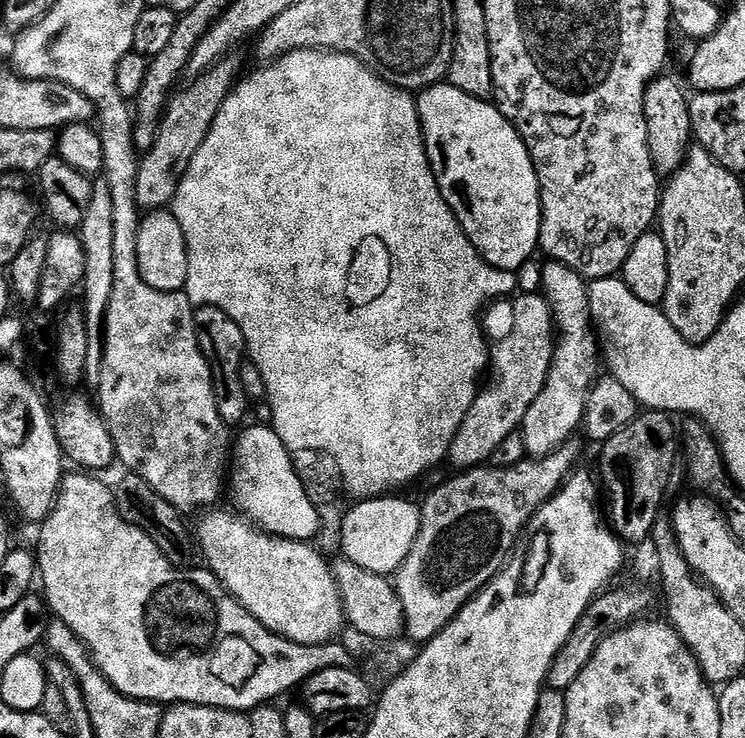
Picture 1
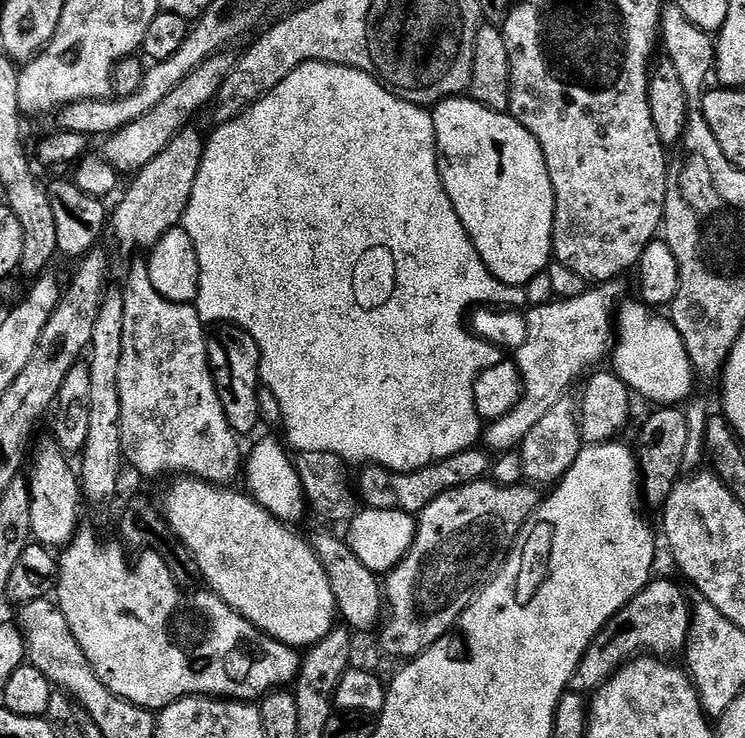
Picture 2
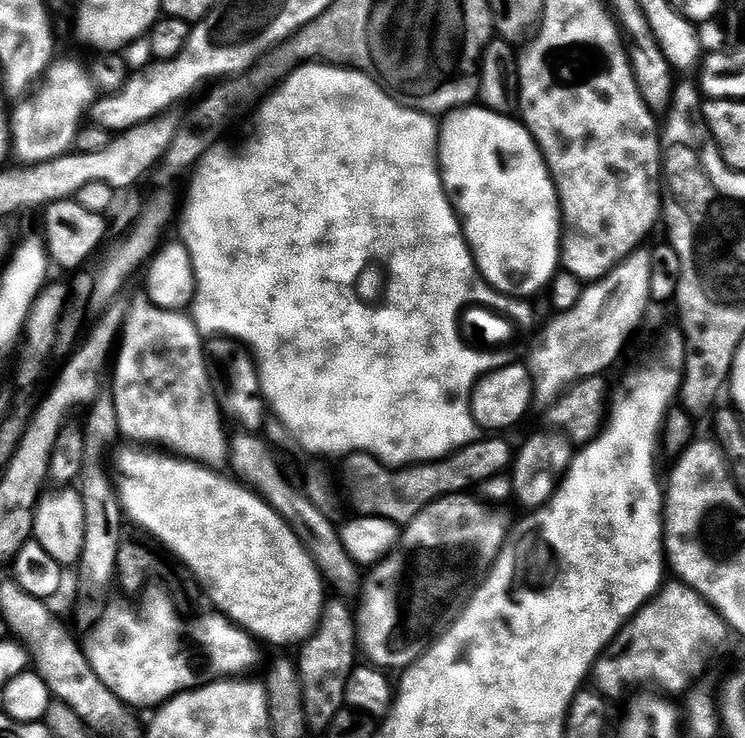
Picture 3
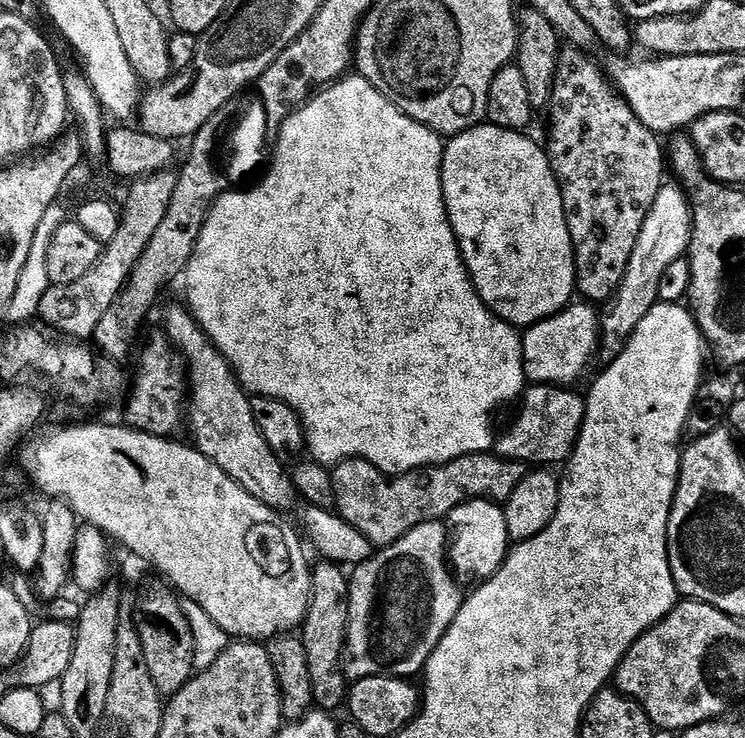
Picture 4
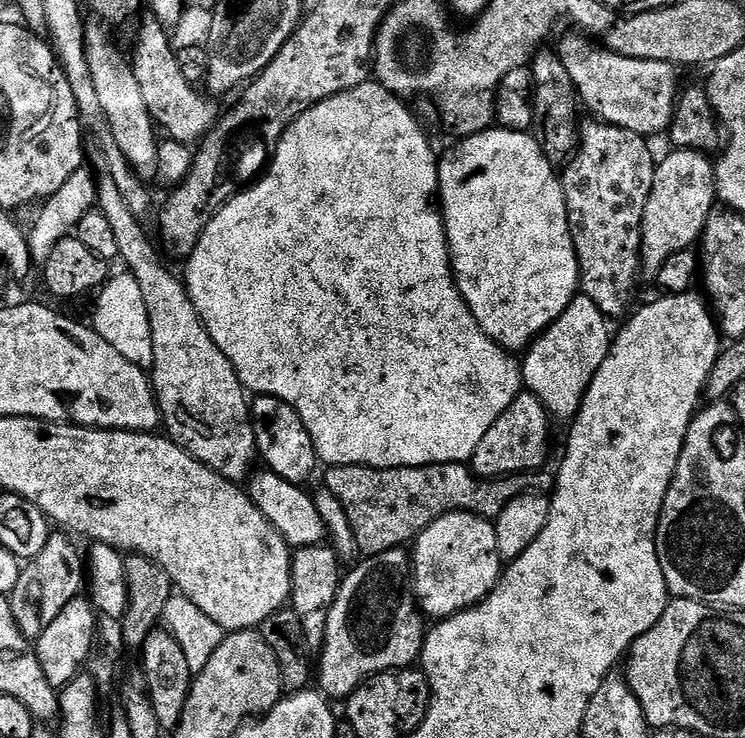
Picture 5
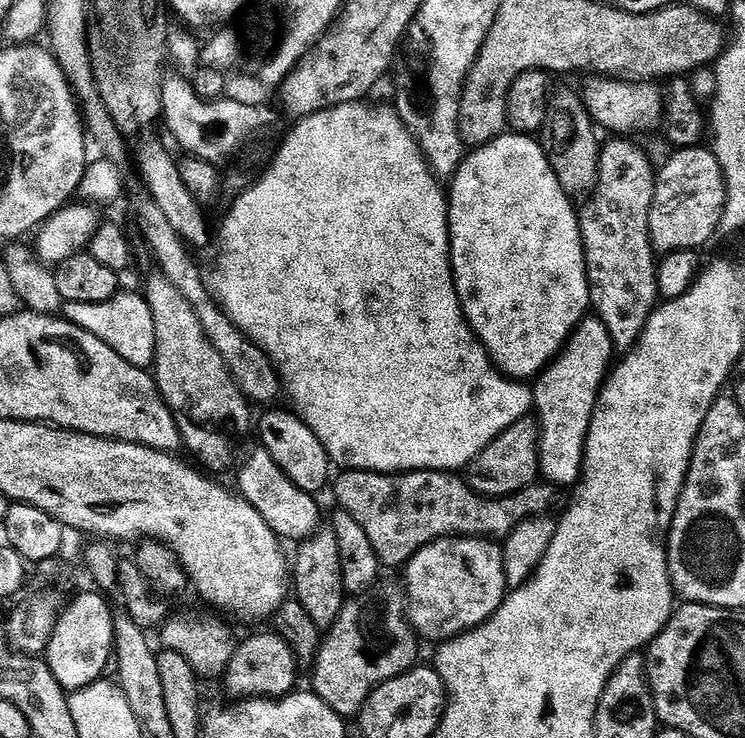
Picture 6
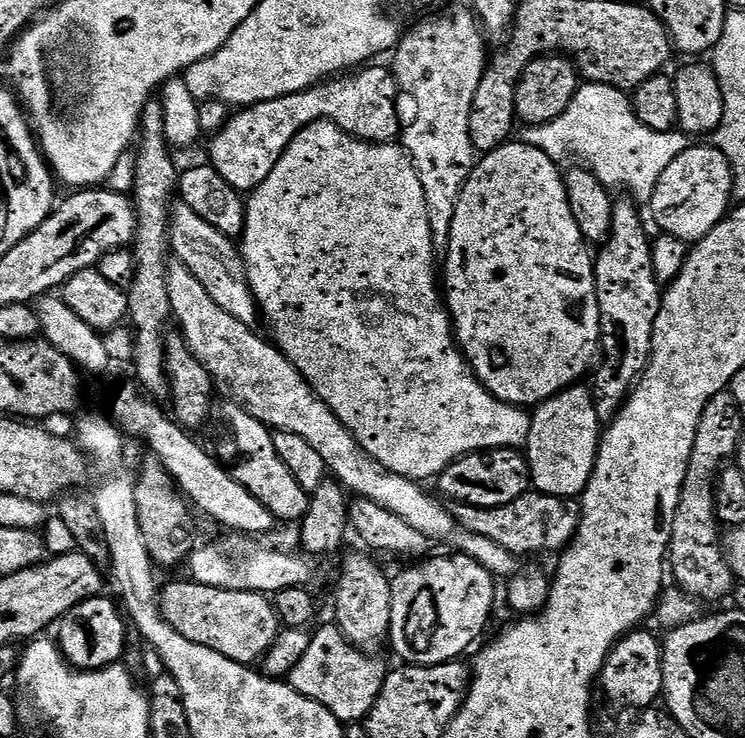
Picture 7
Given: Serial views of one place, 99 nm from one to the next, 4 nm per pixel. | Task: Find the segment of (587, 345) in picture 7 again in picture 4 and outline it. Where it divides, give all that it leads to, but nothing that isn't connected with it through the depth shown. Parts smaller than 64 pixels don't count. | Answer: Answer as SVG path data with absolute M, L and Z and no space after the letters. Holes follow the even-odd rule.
M481 122L475 128L467 128L464 132L451 137L445 143L444 161L440 167L444 205L448 211L448 221L454 230L456 240L460 243L460 257L462 257L464 264L468 268L468 277L472 279L472 285L476 287L480 299L489 305L501 320L520 330L525 330L531 327L532 324L536 324L540 320L562 311L573 303L574 293L576 292L576 255L572 249L572 239L566 222L560 184L556 180L556 175L552 172L552 164L548 161L547 151L541 145L539 148L530 137L524 135L528 134L523 131L511 132L508 128L495 128L490 123Z

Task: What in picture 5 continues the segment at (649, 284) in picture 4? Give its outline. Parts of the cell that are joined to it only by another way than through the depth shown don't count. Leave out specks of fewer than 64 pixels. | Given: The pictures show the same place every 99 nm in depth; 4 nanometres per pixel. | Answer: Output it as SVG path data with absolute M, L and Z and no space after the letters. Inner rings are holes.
M672 150L665 160L656 165L654 186L650 190L650 198L646 202L646 210L640 227L640 266L643 275L655 278L658 270L662 270L662 262L670 258L670 254L678 254L682 250L692 248L703 237L708 220L714 215L718 204L716 191L716 170L713 161L703 152L691 150Z

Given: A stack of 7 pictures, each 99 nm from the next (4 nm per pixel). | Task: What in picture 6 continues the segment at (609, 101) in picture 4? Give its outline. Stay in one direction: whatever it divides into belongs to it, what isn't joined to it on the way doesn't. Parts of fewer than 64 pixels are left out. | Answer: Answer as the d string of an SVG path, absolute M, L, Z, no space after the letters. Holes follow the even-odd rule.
M605 143L600 149L600 169L596 190L587 201L588 213L580 216L580 237L584 243L584 265L588 275L588 298L594 316L605 324L617 353L627 353L636 345L646 322L658 307L656 281L657 253L650 238L650 210L654 202L657 173L647 156L638 148Z

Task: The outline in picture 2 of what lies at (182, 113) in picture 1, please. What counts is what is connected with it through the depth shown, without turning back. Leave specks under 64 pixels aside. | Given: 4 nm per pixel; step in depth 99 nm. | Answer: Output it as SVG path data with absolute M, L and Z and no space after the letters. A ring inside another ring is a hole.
M189 126L177 134L154 162L150 162L141 172L131 177L132 185L124 196L124 201L110 216L110 232L124 248L144 248L151 250L172 228L181 227L190 194L194 190L194 178L198 178L200 163L204 157L205 137Z

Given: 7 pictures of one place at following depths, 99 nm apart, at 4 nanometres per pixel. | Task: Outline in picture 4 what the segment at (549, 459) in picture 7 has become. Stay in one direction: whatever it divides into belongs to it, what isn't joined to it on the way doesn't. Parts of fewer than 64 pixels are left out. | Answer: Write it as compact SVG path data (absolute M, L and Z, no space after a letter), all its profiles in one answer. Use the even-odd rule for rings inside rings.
M578 300L540 320L521 335L524 376L529 383L572 386L596 350L600 316L591 303Z

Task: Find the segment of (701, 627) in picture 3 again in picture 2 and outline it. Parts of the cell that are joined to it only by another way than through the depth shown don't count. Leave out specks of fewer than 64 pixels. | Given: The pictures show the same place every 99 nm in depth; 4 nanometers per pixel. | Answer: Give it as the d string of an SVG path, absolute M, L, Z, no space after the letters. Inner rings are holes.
M653 579L596 635L578 662L578 670L574 670L571 691L595 693L621 666L641 654L672 658L675 652L683 653L688 640L689 623L690 602L684 598L683 590L672 580Z

